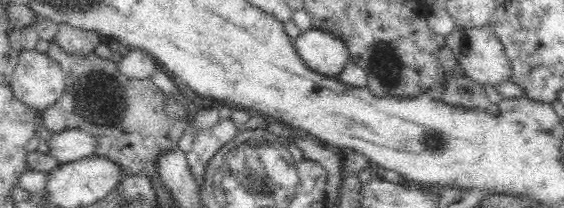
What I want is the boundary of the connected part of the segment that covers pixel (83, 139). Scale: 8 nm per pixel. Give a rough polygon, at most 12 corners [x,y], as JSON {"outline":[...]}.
{"outline":[[79,128],[55,132],[51,156],[73,163],[97,153],[99,142]]}

